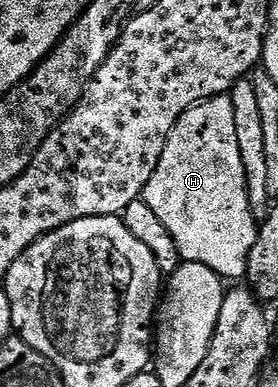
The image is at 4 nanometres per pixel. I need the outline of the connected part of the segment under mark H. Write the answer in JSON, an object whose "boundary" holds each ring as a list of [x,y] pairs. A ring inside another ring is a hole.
{"boundary":[[[229,95],[202,100],[177,119],[177,125],[163,146],[163,158],[159,158],[159,166],[155,166],[151,182],[147,182],[143,199],[151,210],[155,210],[159,222],[167,226],[167,234],[171,234],[182,261],[206,264],[226,281],[233,280],[229,282],[240,281],[237,279],[245,276],[245,260],[251,254],[251,246],[255,246],[259,224],[249,209],[249,196],[245,192],[239,137],[235,134],[235,110],[231,110]]]}

